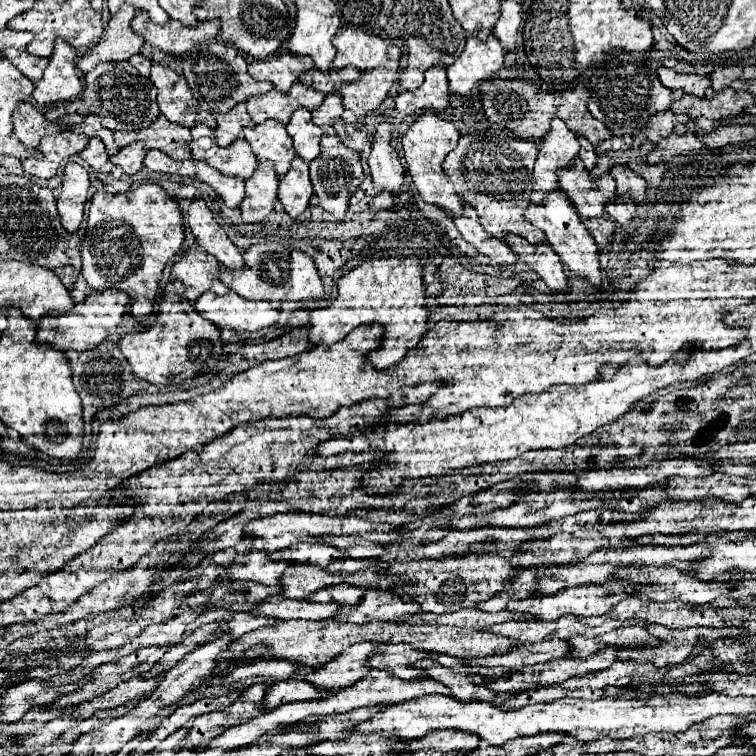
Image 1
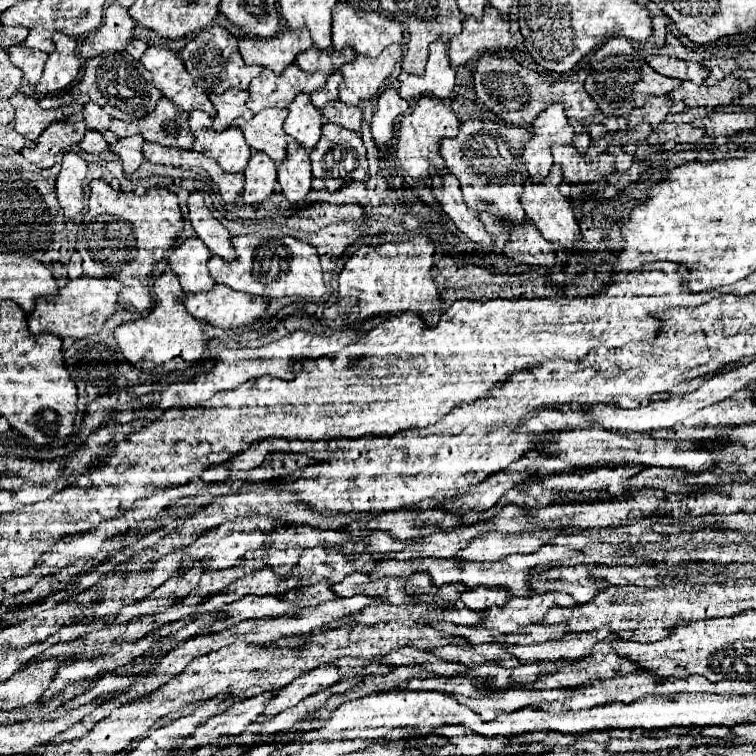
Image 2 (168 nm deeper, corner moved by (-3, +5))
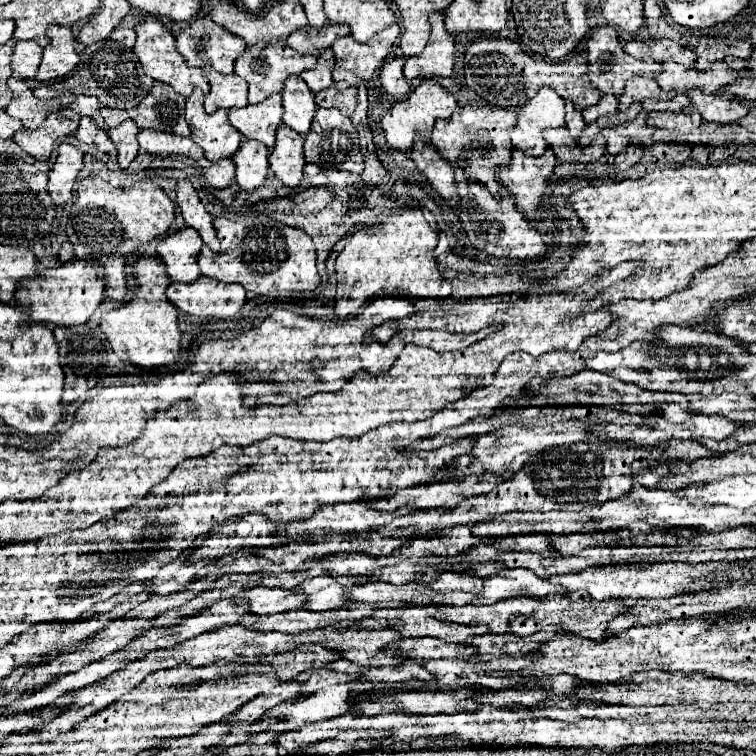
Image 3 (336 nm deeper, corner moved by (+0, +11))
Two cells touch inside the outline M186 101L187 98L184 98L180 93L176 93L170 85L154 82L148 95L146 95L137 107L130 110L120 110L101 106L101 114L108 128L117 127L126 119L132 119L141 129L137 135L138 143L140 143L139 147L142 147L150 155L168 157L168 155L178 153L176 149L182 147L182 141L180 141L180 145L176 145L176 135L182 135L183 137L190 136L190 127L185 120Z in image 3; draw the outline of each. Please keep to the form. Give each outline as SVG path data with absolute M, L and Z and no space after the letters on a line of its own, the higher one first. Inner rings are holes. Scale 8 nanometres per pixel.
M154 82L148 95L137 107L120 110L101 106L101 114L108 128L132 119L141 130L152 129L189 137L191 131L185 120L186 101L187 98L176 93L170 85Z
M152 129L140 130L137 135L137 140L140 143L139 147L142 147L146 153L160 155L160 157L174 155L174 153L178 153L176 149L182 147L182 141L180 141L180 145L176 145L175 134L153 131Z

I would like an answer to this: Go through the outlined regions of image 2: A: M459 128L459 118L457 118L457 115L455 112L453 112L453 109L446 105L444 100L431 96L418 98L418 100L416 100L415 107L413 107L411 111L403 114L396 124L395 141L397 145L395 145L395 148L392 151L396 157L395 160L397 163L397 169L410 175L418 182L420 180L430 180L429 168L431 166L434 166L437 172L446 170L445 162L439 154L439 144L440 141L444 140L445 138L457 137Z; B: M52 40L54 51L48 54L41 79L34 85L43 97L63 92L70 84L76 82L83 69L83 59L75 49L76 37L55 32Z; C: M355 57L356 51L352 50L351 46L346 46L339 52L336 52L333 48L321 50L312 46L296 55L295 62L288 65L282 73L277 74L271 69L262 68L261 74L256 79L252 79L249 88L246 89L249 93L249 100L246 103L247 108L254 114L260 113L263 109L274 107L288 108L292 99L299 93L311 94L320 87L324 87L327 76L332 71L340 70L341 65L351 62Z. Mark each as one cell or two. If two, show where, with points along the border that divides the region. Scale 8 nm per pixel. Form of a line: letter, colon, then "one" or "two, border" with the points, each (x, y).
A: one
B: one
C: two, border (295, 61), (307, 72), (318, 70), (327, 75)

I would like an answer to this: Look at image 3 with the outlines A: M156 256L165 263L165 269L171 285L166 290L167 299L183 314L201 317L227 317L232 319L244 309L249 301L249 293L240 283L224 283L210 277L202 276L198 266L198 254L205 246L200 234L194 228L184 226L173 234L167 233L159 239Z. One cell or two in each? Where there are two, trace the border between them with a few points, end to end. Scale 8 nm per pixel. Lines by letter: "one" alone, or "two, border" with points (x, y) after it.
A: two, border (201, 276), (191, 283), (171, 282)

